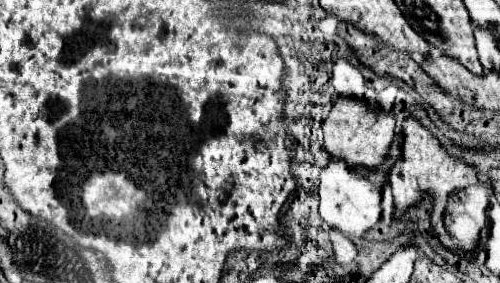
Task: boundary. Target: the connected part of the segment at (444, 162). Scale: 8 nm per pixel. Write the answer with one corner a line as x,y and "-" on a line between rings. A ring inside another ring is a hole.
409,116
403,122
403,160
399,160
395,164
395,168
391,170
391,192
393,192
393,204
395,204
395,212
393,218
401,220
401,216
405,214
407,208
415,206
417,200
423,194
429,194
433,198
433,210
431,210
431,228
435,232
435,236
439,238
441,246
451,250
453,254
461,256
461,250
457,250
457,244
453,238
449,238
445,226
443,226
443,210
445,204
449,200
449,192
453,190
463,190
471,184
477,184
477,174
471,166
453,160
447,150
439,144
437,138
433,138
417,118

